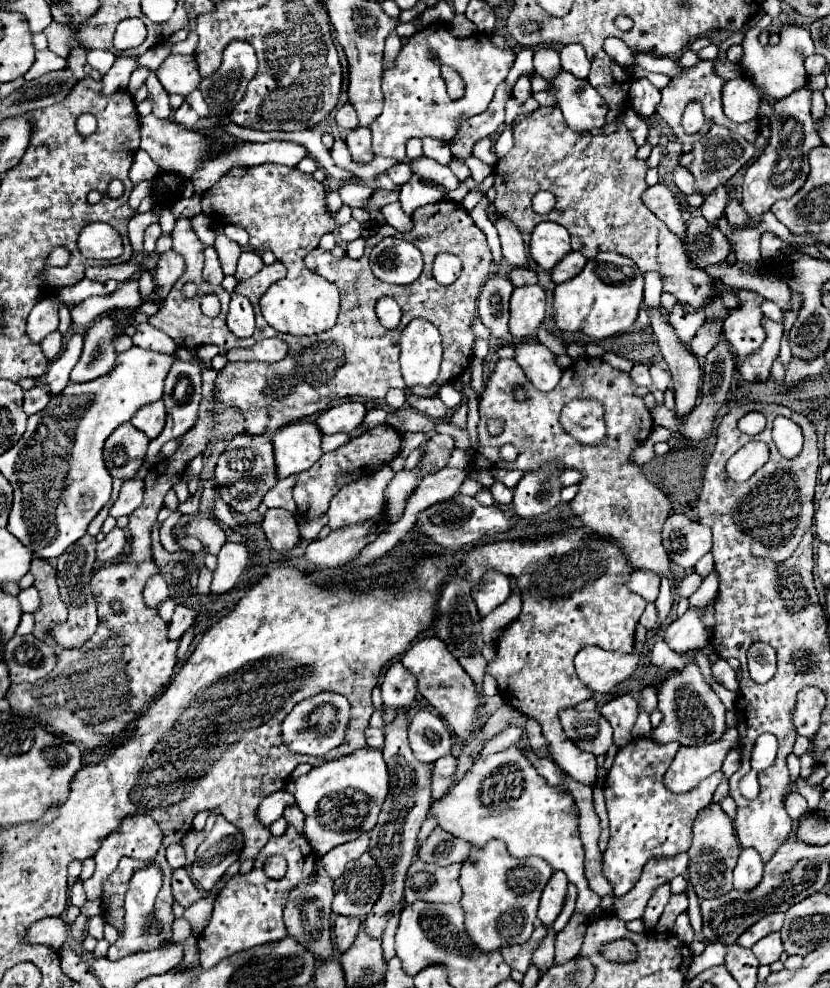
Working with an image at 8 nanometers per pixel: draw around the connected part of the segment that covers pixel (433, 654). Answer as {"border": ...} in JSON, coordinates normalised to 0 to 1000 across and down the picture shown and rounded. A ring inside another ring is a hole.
{"border":[[[514,645],[495,651],[490,661],[483,665],[483,671],[500,683],[502,699],[536,726],[536,730],[555,750],[563,750],[572,734],[582,732],[582,728],[588,728],[601,716],[608,714],[606,704],[599,702],[584,705],[583,715],[575,716],[575,699],[567,691],[567,685],[558,679],[558,675],[553,675],[553,669],[541,661],[539,653],[529,645]]]}

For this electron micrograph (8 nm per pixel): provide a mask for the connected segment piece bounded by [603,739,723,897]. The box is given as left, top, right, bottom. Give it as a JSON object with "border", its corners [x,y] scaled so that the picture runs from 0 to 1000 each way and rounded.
{"border":[[[765,748],[755,756],[746,758],[729,788],[727,801],[736,831],[736,851],[727,867],[727,886],[736,892],[741,908],[748,908],[765,898],[780,871],[804,869],[833,857],[835,831],[840,823],[857,813],[871,786],[871,782],[864,780],[828,803],[806,801],[799,793],[799,784],[804,782],[818,756],[818,752],[794,754],[787,748]]]}

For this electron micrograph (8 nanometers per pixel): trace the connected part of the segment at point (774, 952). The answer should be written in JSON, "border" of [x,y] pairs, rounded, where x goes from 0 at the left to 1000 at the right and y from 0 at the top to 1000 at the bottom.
{"border":[[[929,944],[929,946],[919,948],[917,952],[912,952],[912,954],[905,959],[905,963],[907,963],[907,967],[914,971],[914,975],[927,977],[927,975],[936,973],[936,971],[941,969],[941,965],[943,965],[943,954],[941,954],[939,944]]]}

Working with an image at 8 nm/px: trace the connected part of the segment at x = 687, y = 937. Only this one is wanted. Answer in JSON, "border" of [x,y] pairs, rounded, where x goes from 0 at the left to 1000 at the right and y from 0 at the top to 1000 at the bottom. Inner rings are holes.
{"border":[[[820,924],[820,926],[816,928],[813,938],[811,938],[811,946],[813,946],[818,952],[828,954],[828,956],[833,956],[833,954],[835,954],[837,944],[835,944],[835,940],[833,940],[833,934],[830,934],[828,924]]]}

